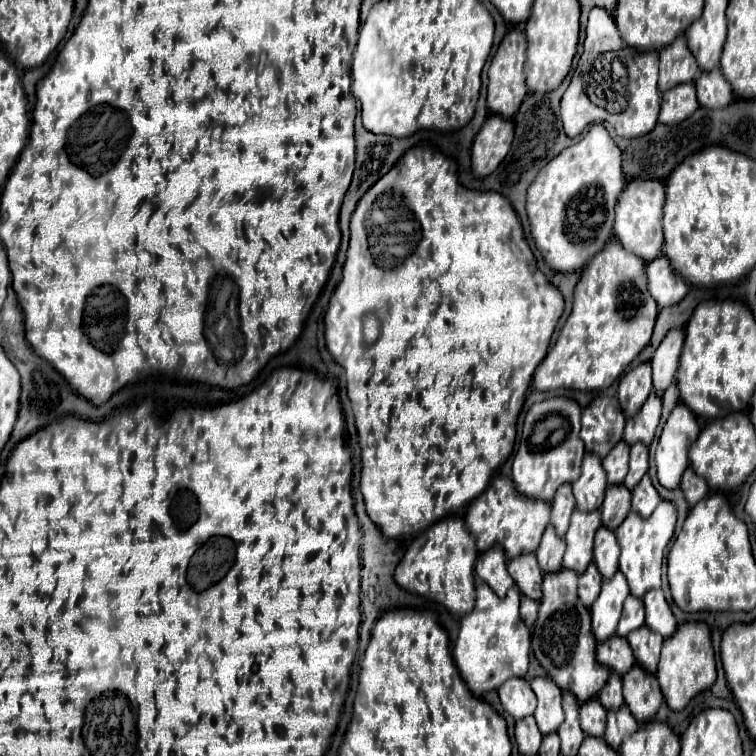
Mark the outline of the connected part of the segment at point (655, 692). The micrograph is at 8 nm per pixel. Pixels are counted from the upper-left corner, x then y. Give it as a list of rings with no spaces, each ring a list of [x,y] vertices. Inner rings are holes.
[[[634,665],[622,677],[622,683],[624,683],[624,699],[632,715],[636,717],[636,721],[648,723],[662,705],[662,693],[656,675],[650,675],[640,665]]]

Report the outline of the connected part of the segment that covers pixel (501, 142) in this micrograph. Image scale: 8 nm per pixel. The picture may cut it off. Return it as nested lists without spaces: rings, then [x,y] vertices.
[[[488,117],[482,131],[472,145],[472,173],[474,177],[488,177],[504,161],[514,137],[514,125],[500,121],[500,117]]]

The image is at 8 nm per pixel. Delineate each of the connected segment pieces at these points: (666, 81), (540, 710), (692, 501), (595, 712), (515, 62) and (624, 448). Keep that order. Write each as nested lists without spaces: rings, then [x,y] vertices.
[[[678,37],[672,45],[668,45],[668,49],[660,49],[660,93],[682,83],[692,83],[694,75],[698,75],[698,65],[690,49],[686,47],[684,37]]]
[[[536,677],[530,681],[530,687],[538,697],[538,707],[534,717],[536,717],[540,733],[542,735],[556,733],[556,729],[564,721],[562,689],[550,677]]]
[[[690,467],[686,469],[686,473],[682,477],[680,489],[684,491],[684,497],[686,497],[686,501],[688,501],[690,507],[694,507],[698,501],[702,501],[708,495],[706,481],[702,477],[696,477],[696,473],[692,473]]]
[[[598,699],[586,701],[580,705],[580,727],[586,735],[602,737],[606,729],[606,709],[600,705]]]
[[[520,27],[510,29],[508,35],[502,39],[496,55],[492,57],[492,65],[488,69],[488,109],[494,115],[500,115],[504,119],[512,119],[516,115],[516,111],[520,109],[522,99],[526,97],[528,89],[526,89],[526,81],[524,81],[524,61],[526,61],[526,41],[524,41],[524,31]]]
[[[620,441],[620,445],[616,445],[616,449],[612,449],[612,453],[608,453],[608,457],[604,457],[602,465],[608,473],[608,483],[610,485],[620,485],[628,473],[628,453],[630,447]]]

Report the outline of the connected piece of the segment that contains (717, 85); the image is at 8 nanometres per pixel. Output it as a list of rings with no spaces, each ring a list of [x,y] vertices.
[[[720,69],[702,73],[696,79],[696,91],[698,91],[698,103],[706,109],[722,109],[734,101],[732,87],[728,85],[728,81],[724,81]]]

